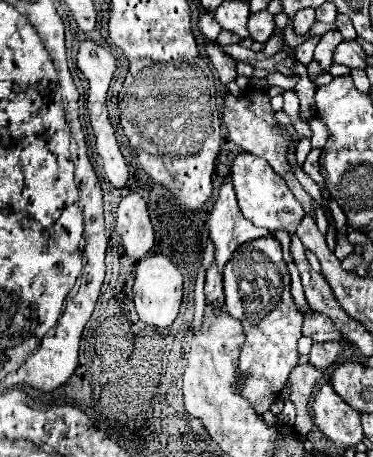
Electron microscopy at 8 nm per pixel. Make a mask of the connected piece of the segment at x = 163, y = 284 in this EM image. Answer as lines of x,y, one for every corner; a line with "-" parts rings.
149,254
135,264
135,278
133,284
129,284
129,296
141,322
155,328
171,326
179,314
179,306
183,300
183,276
167,256

